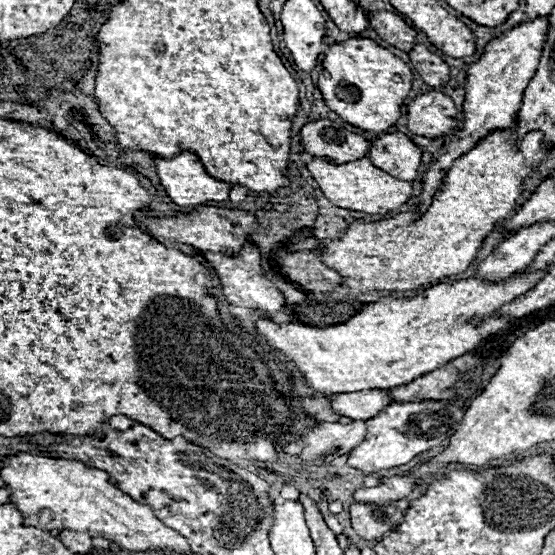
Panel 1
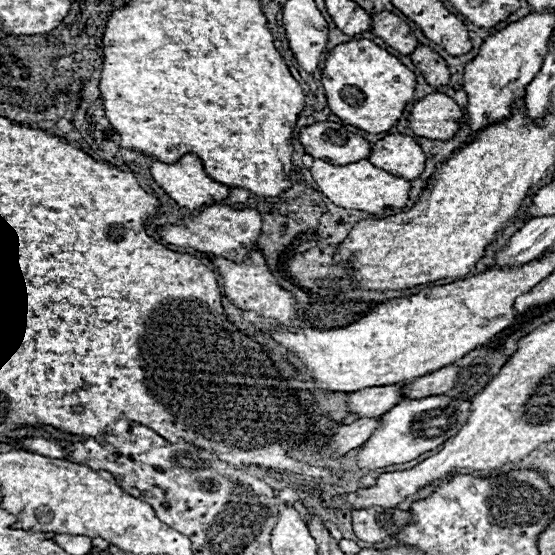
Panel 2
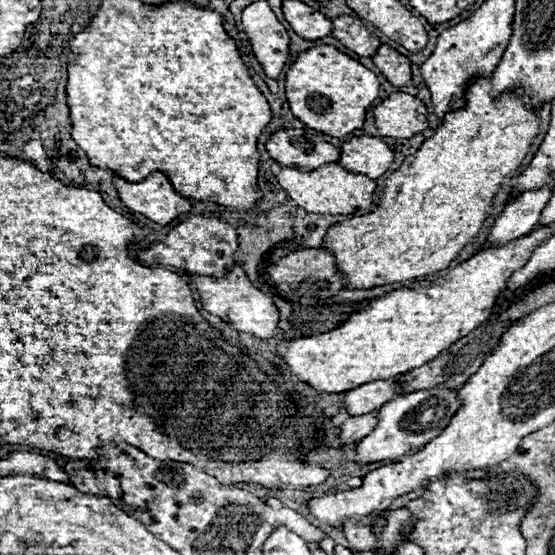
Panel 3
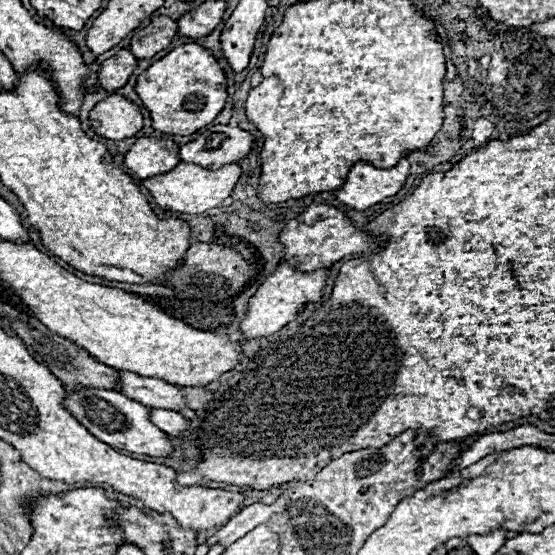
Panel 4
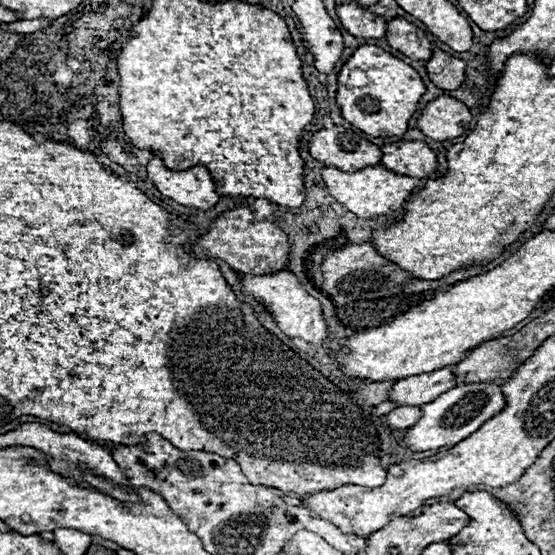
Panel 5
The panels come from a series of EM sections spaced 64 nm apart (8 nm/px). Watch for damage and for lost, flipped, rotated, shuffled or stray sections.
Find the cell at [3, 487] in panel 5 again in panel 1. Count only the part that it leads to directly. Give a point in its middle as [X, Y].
[53, 494]

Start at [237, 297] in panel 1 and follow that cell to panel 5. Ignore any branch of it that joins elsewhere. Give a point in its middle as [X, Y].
[298, 314]

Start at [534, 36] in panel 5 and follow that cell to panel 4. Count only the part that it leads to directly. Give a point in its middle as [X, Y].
[26, 45]

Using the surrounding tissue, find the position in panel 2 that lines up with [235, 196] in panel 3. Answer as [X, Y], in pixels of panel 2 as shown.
[267, 187]

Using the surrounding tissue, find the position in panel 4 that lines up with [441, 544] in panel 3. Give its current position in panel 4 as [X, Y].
[104, 548]

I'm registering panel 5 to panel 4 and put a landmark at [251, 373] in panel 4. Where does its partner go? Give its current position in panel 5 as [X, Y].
[309, 373]

